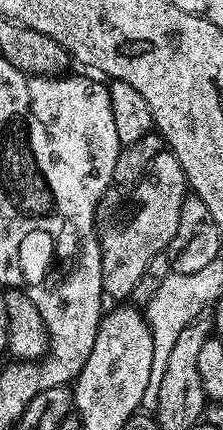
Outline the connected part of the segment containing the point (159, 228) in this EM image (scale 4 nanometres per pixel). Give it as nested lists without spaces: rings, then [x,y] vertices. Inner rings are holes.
[[[166,149],[158,153],[151,169],[139,181],[139,185],[132,188],[129,200],[120,207],[117,203],[106,202],[100,208],[97,216],[97,240],[101,246],[101,290],[113,301],[125,301],[132,296],[135,285],[139,285],[139,277],[151,265],[151,257],[162,254],[175,237],[179,229],[179,213],[183,209],[183,201],[187,194],[187,184],[183,165],[175,158],[172,151]]]

